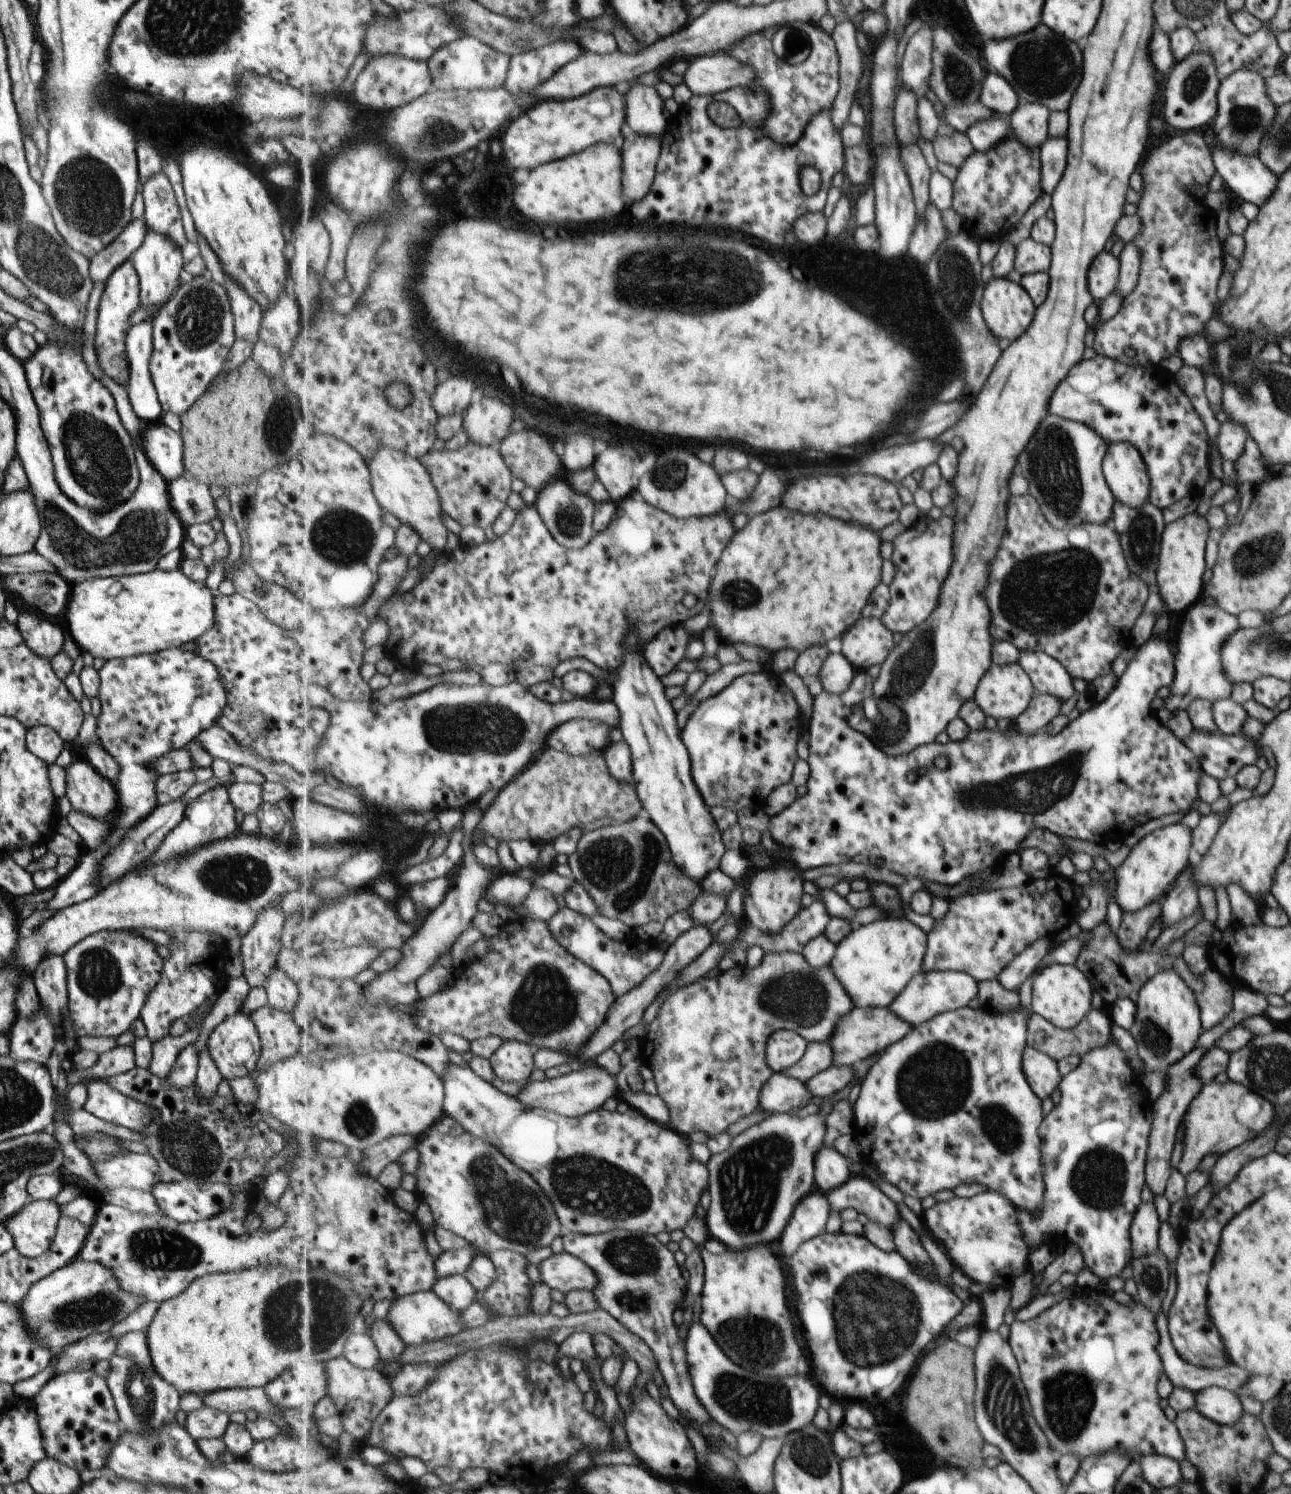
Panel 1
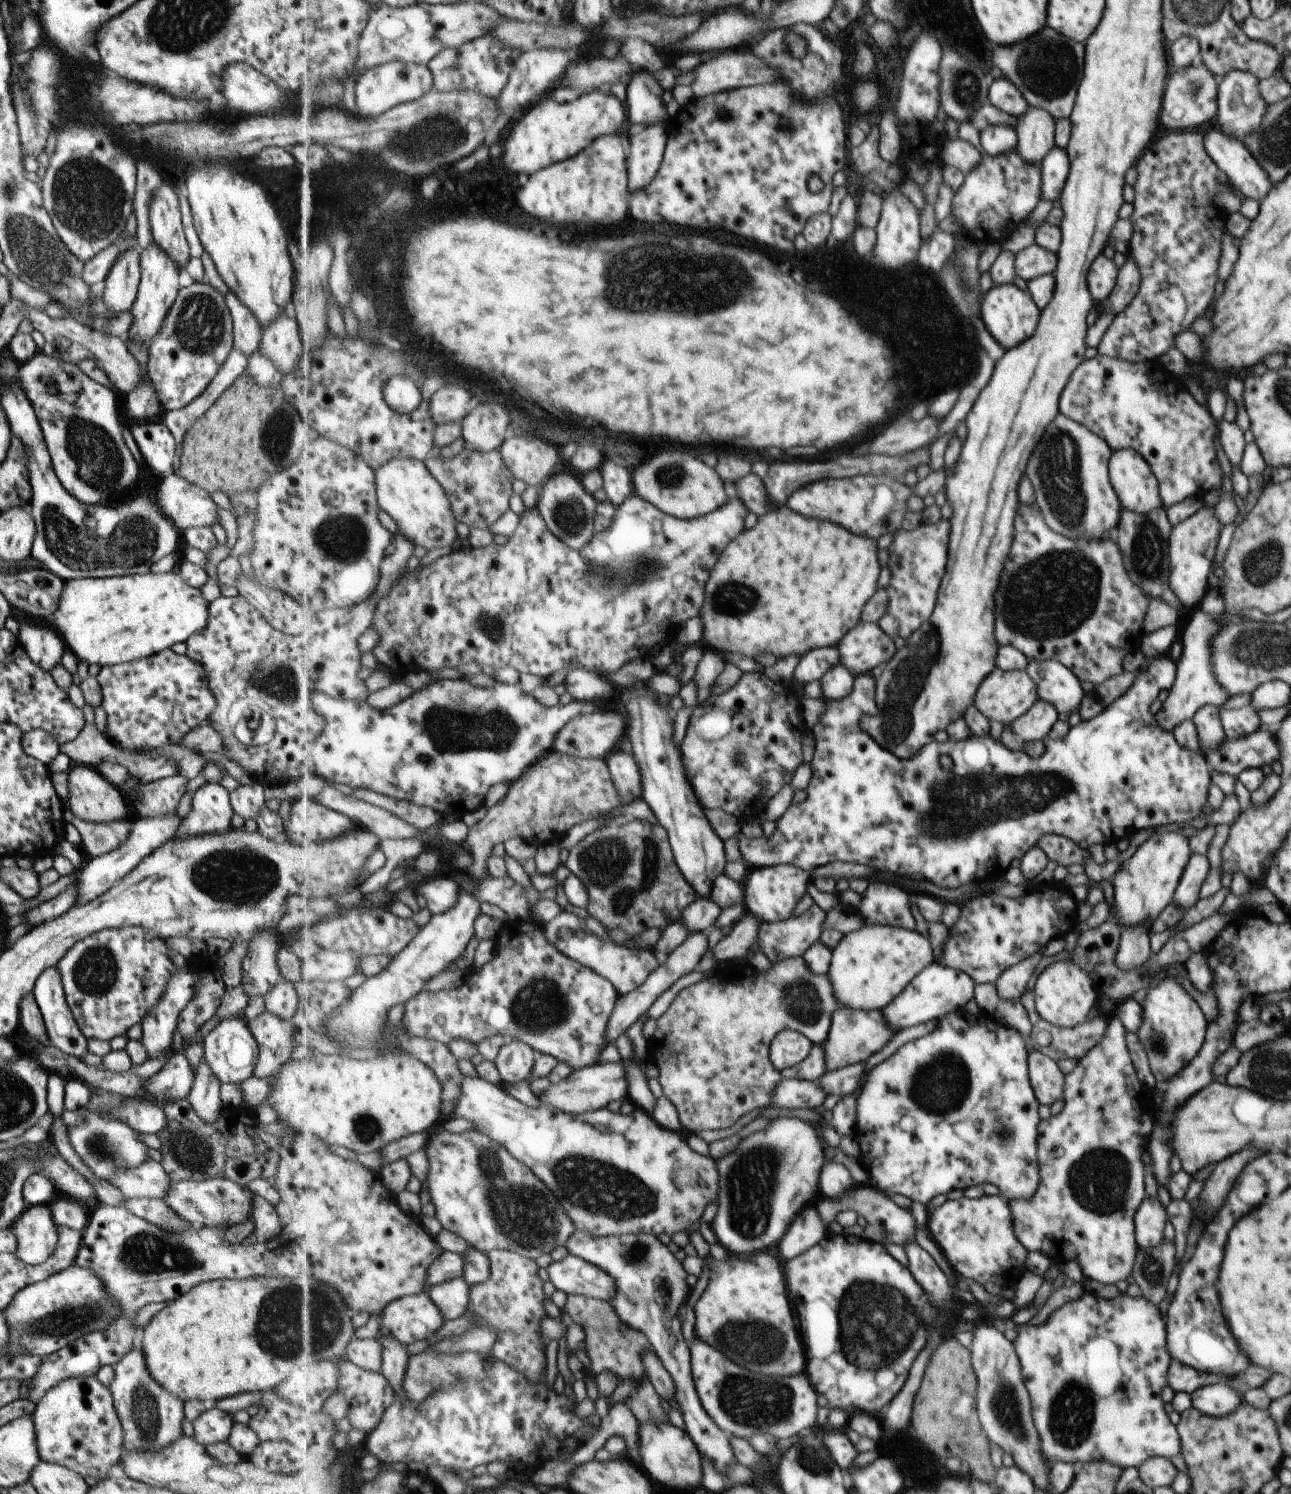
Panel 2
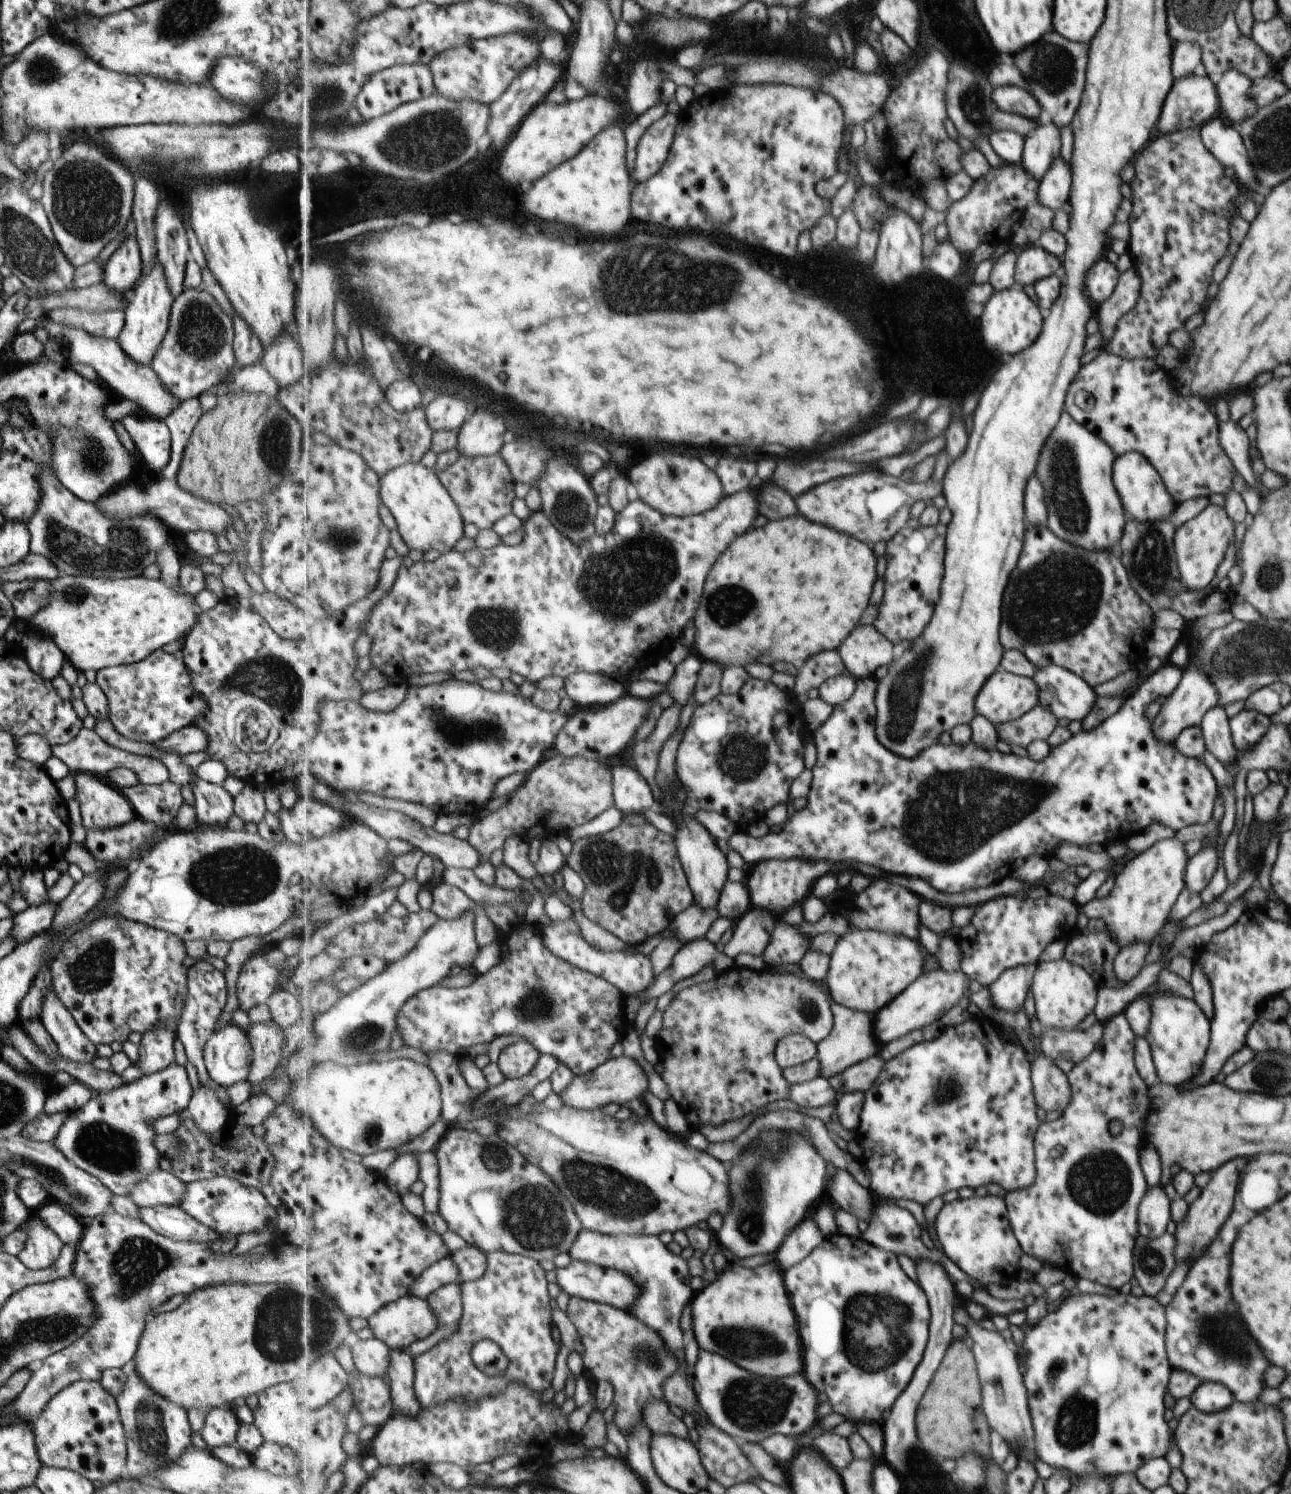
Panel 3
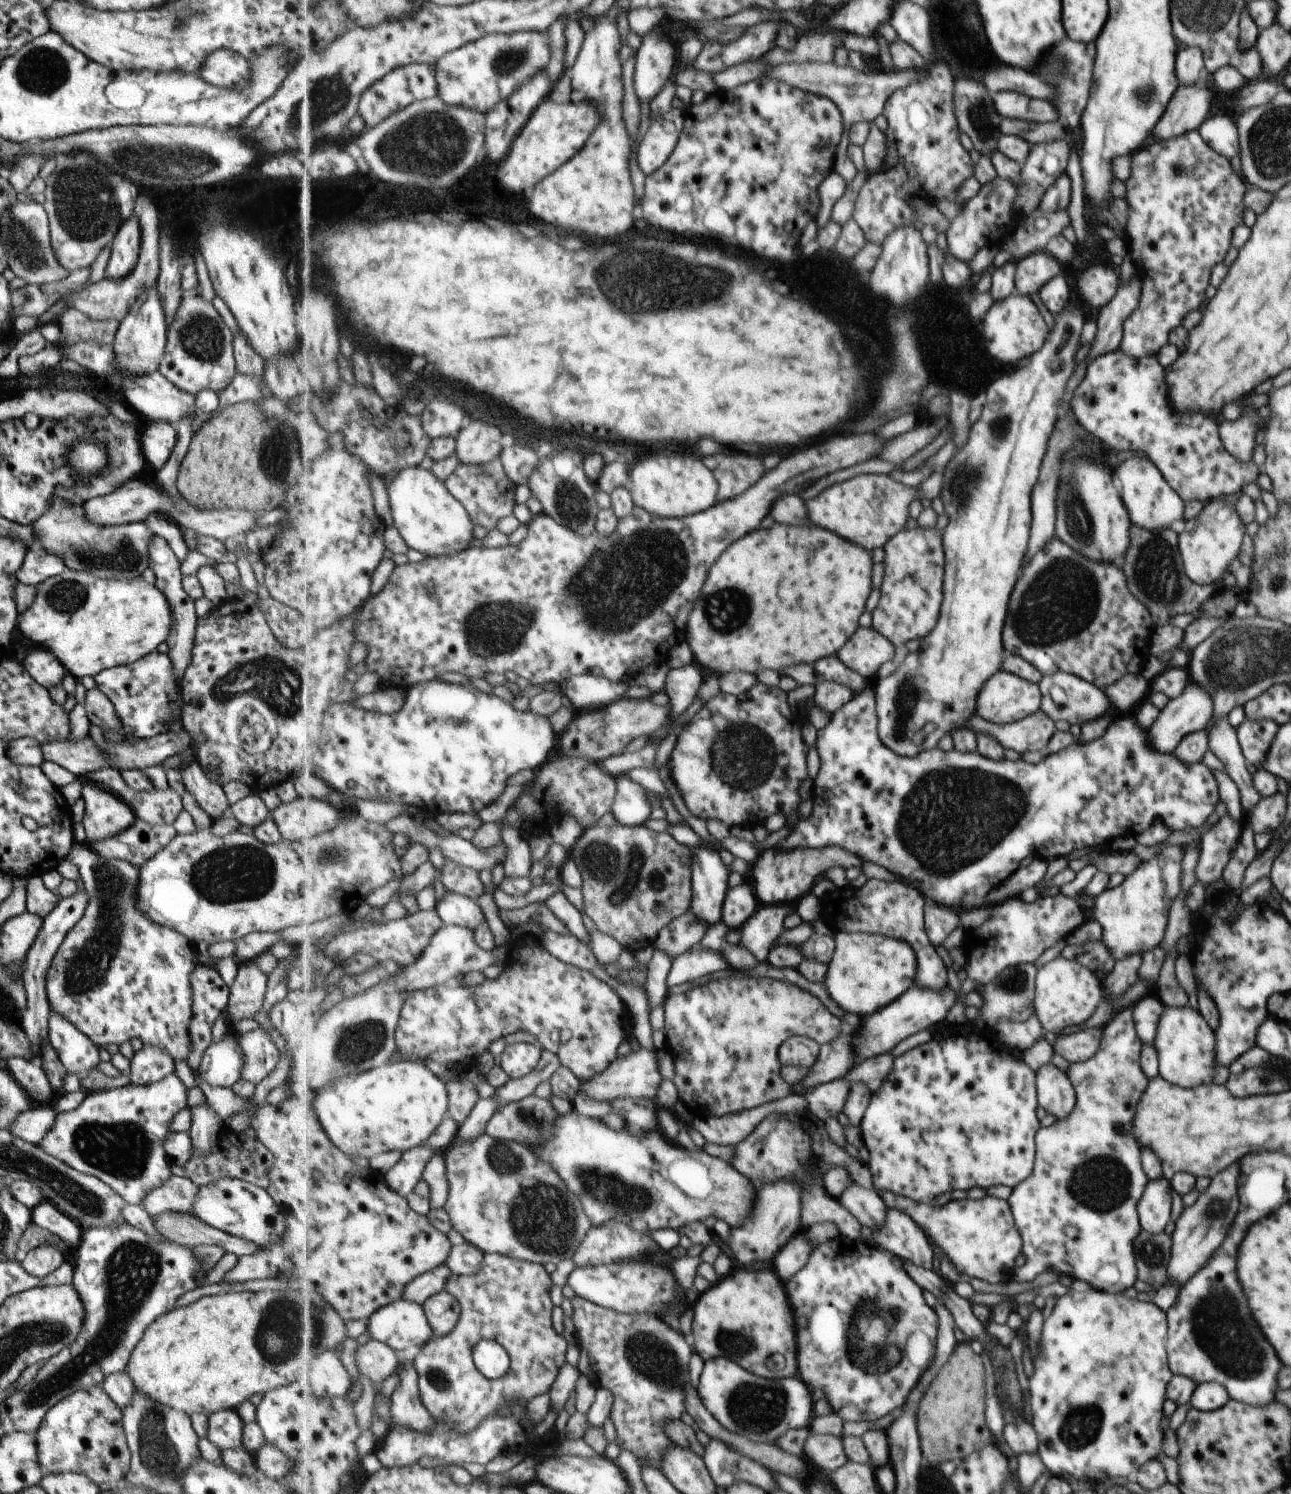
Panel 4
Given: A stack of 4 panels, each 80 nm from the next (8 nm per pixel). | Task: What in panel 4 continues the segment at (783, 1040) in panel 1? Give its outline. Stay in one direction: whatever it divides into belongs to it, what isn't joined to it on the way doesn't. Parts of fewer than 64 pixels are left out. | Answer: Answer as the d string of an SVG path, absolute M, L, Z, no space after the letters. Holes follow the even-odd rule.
M794 1036L780 1048L780 1061L783 1065L797 1065L811 1069L819 1055L820 1044L811 1037Z

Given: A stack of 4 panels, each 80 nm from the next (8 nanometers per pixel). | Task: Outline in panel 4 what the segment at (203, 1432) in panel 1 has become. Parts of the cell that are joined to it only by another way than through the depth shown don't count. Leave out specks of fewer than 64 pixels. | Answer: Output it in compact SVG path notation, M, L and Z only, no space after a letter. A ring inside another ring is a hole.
M233 1409L214 1412L208 1416L206 1438L220 1451L243 1448L242 1425L240 1416Z

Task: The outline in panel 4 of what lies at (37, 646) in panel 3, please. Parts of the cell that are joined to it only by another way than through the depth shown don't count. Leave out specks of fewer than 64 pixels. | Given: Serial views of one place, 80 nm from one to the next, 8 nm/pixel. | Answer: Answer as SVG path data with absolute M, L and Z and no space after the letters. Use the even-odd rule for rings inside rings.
M34 647L32 652L24 656L21 665L38 685L46 689L61 684L66 673L56 657L43 648Z

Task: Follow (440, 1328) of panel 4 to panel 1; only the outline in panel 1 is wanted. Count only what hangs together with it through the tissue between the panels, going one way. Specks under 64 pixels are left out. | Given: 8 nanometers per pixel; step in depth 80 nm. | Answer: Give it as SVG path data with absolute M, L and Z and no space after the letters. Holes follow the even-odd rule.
M464 1275L443 1276L432 1289L457 1312L465 1312L476 1302L477 1290Z

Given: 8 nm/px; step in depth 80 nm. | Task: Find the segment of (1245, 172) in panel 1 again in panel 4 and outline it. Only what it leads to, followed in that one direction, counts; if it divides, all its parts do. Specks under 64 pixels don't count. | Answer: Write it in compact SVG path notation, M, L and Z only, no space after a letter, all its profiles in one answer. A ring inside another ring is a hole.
M1225 115L1210 116L1204 120L1197 130L1205 142L1221 156L1229 157L1238 155L1240 150L1239 132L1236 124Z

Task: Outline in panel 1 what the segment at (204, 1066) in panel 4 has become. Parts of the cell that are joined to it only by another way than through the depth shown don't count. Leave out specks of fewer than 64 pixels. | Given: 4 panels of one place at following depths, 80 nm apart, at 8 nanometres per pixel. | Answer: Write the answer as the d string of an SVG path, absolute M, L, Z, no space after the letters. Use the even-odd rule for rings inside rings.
M245 1011L236 1012L233 1016L227 1016L222 1022L219 1022L211 1030L206 1046L207 1054L211 1056L215 1068L219 1070L221 1079L232 1080L254 1073L256 1060L259 1058L260 1040L256 1028Z

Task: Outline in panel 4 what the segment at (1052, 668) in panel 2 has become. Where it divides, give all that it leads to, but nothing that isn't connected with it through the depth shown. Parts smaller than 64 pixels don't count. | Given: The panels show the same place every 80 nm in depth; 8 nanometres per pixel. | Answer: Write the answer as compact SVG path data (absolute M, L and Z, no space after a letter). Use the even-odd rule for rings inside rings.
M1059 671L1052 675L1044 675L1037 685L1042 698L1039 710L1052 721L1063 720L1070 725L1081 726L1086 722L1103 717L1110 707L1114 706L1101 689L1069 673Z

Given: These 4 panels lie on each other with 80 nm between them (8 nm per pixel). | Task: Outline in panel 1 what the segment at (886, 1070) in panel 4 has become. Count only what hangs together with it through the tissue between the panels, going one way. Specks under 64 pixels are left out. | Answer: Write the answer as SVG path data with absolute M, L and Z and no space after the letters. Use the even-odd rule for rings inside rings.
M832 1065L820 1075L814 1076L807 1082L807 1086L813 1096L825 1099L851 1086L855 1080L855 1069L855 1066Z

